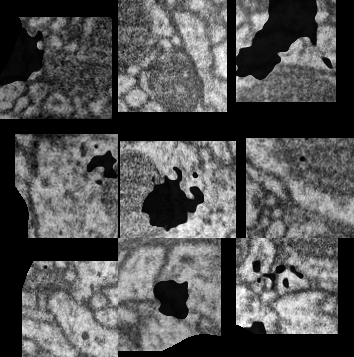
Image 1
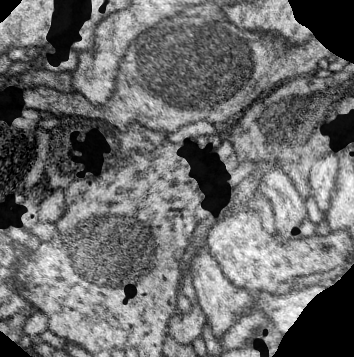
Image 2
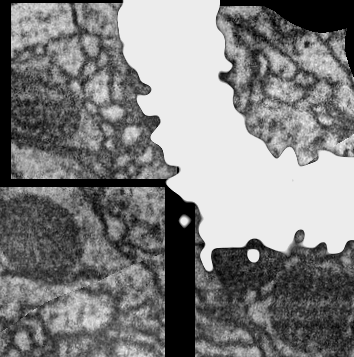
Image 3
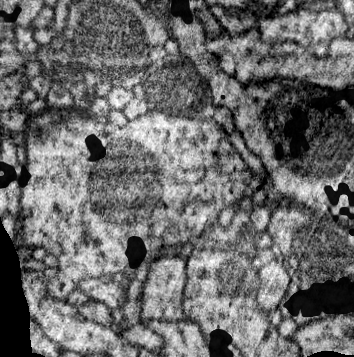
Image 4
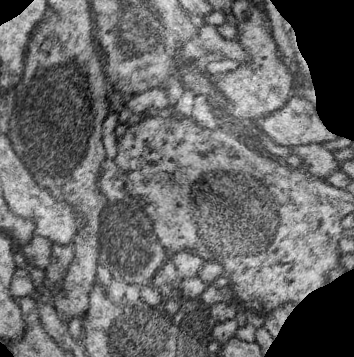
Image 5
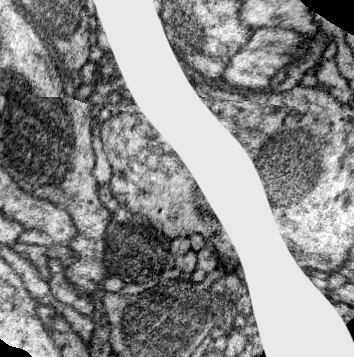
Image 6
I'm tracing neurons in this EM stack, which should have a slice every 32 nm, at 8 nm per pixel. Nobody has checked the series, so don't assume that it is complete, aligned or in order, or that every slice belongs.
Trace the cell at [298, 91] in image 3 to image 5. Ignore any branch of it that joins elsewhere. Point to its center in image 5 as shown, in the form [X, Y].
[322, 163]

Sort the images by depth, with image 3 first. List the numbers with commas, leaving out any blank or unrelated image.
3, 6, 4, 1, 2, 5

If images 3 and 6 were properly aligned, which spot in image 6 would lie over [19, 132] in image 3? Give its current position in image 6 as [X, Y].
[26, 4]

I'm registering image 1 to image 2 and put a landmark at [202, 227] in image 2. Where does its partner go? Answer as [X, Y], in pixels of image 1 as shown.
[183, 238]

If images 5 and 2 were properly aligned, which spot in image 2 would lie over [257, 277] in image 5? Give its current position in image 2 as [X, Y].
[53, 279]

